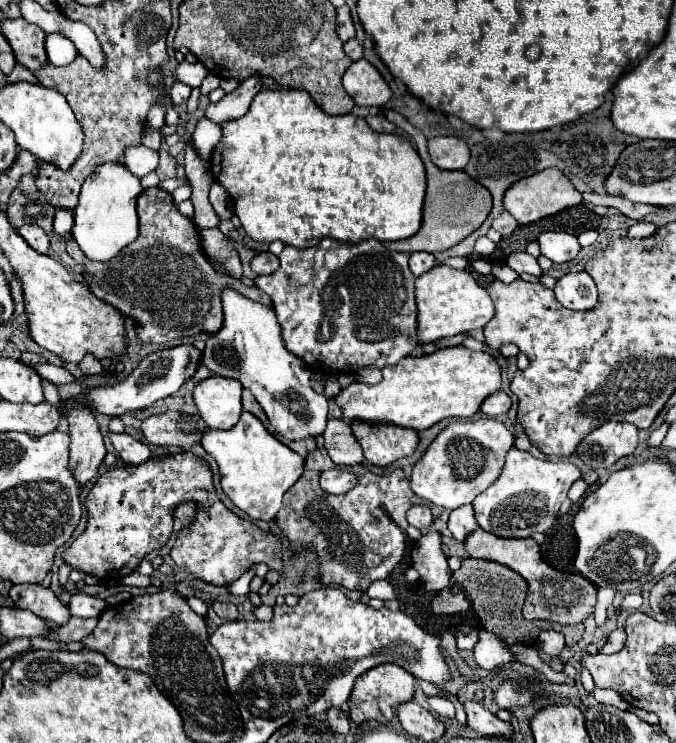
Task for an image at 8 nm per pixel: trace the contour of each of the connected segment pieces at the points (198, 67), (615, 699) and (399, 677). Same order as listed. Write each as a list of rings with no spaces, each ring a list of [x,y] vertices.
[[[183,59],[183,61],[173,69],[171,79],[173,79],[175,83],[185,83],[185,85],[189,85],[189,87],[199,87],[205,75],[207,75],[207,69],[203,67],[203,63],[199,63],[199,61],[197,61],[197,63],[189,63],[189,61]]]
[[[595,687],[595,689],[593,689],[593,697],[595,697],[595,701],[599,701],[599,703],[613,705],[613,707],[623,709],[623,711],[629,709],[629,705],[625,703],[625,699],[623,699],[619,693],[611,691],[611,689],[597,689],[597,687]]]
[[[377,665],[375,669],[369,669],[355,681],[353,693],[349,697],[349,717],[361,725],[363,721],[377,721],[377,723],[389,723],[395,715],[397,705],[411,701],[415,693],[415,677],[407,673],[399,665]]]

